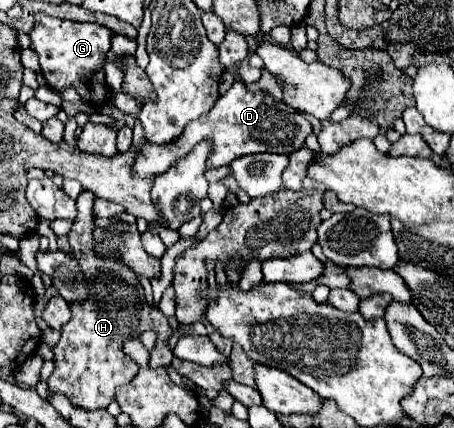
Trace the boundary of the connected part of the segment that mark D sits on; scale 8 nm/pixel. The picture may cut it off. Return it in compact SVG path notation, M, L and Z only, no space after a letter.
M236 79L228 95L222 95L218 103L212 107L212 111L202 115L202 119L188 123L186 131L178 139L164 145L146 141L140 147L130 171L132 171L132 177L136 179L158 177L166 173L178 159L188 155L200 141L206 141L206 139L212 141L212 151L208 155L206 169L214 169L214 167L228 165L238 155L252 155L252 153L262 153L262 151L270 151L270 153L296 151L298 147L304 147L306 135L310 133L312 133L312 125L304 119L304 113L288 107L286 103L276 103L272 95L262 97L262 91L250 93L246 85L240 79Z

